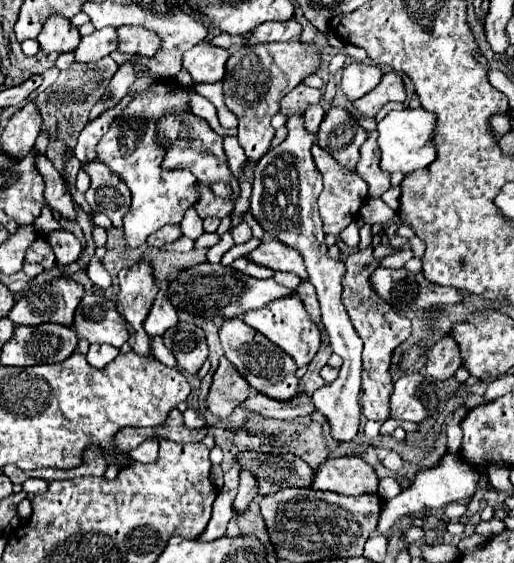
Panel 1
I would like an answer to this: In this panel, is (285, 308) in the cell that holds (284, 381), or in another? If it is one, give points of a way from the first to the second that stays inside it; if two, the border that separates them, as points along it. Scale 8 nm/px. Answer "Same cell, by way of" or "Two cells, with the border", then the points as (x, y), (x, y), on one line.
Two cells, with the border (258, 332), (272, 341), (272, 343), (275, 343), (282, 351), (285, 351), (285, 354), (292, 356), (299, 368)

